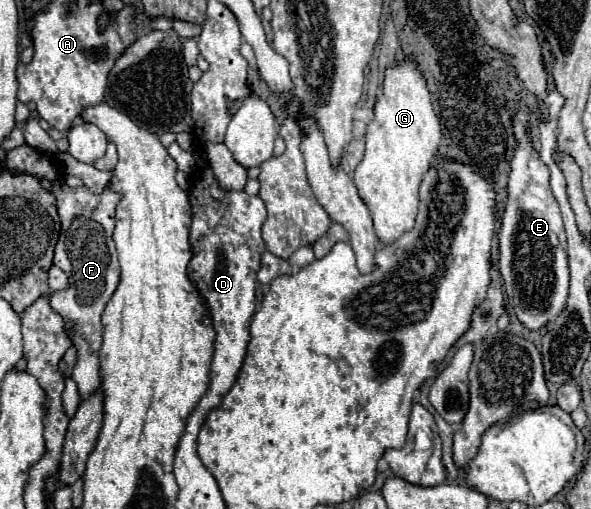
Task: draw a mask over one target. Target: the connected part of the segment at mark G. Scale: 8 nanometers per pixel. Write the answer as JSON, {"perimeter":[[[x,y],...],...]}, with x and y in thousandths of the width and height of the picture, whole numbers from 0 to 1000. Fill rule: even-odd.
{"perimeter":[[[701,120],[670,128],[653,139],[646,187],[633,210],[633,238],[619,250],[616,312],[599,332],[606,383],[626,411],[633,454],[650,481],[660,481],[697,450],[707,418],[707,367],[728,332],[734,301],[745,289],[748,257],[728,206],[728,183]]]}

